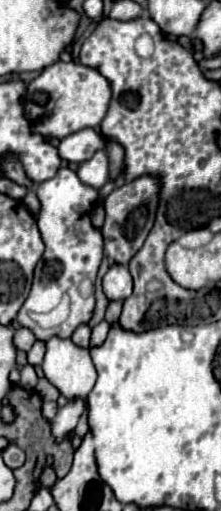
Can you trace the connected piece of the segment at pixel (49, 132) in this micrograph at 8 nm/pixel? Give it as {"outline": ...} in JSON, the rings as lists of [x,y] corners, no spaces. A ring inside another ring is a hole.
{"outline":[[[73,61],[53,63],[51,67],[43,69],[41,75],[37,75],[27,87],[27,95],[43,93],[43,91],[47,93],[45,105],[31,101],[29,97],[23,97],[21,103],[25,109],[25,117],[31,123],[31,131],[43,137],[55,137],[55,139],[63,139],[85,127],[97,127],[105,117],[111,101],[111,89],[107,79],[99,71]]]}

